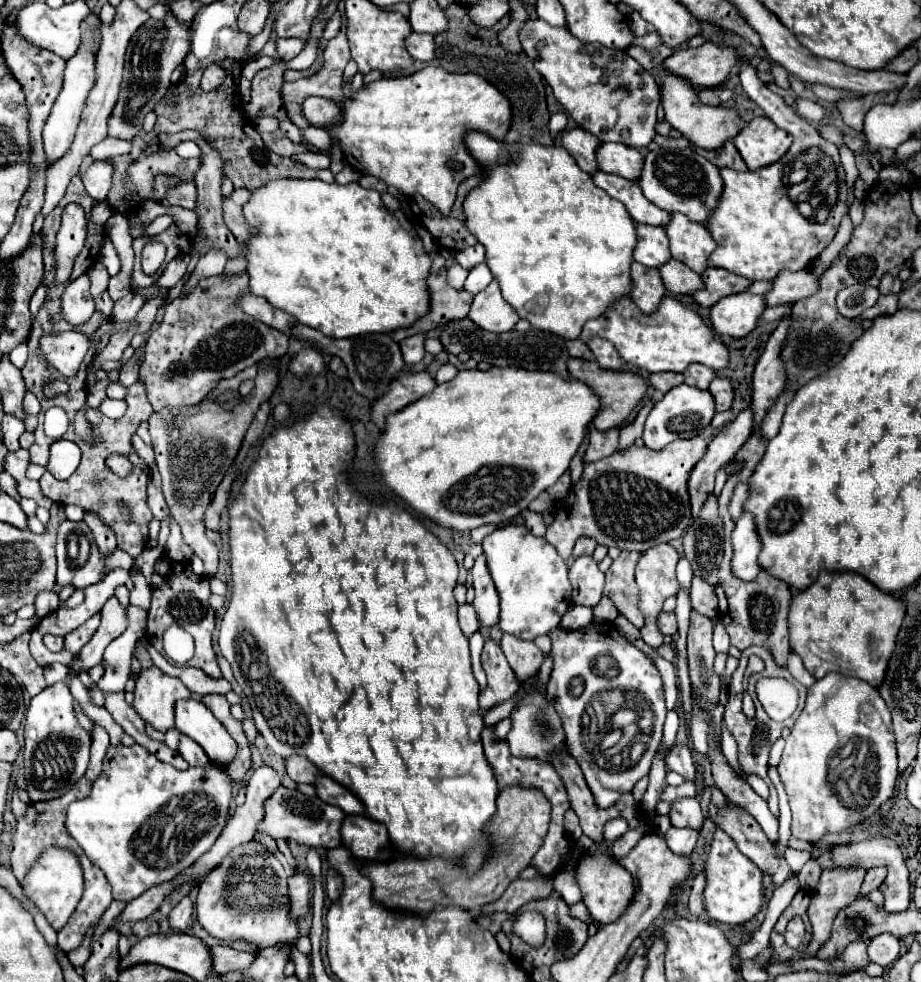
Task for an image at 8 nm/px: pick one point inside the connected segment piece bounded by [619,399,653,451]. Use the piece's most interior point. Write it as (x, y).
(629, 433)

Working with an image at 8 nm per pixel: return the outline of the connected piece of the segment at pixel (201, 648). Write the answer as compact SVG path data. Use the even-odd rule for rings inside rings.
M161 555L155 561L153 585L151 587L153 587L155 593L151 593L151 607L149 607L149 621L147 621L147 641L161 655L165 655L163 645L161 645L163 633L165 633L167 627L179 625L187 633L191 633L193 639L195 639L195 655L187 665L197 667L211 677L221 677L217 655L215 655L213 643L211 643L211 633L215 629L215 609L209 605L209 597L211 597L209 577L193 573L191 563L187 563L187 561L173 561L169 555Z

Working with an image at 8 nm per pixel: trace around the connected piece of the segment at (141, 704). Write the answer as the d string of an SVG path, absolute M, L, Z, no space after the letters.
M149 667L149 669L141 669L139 677L137 677L137 687L135 687L135 711L141 715L143 721L151 723L155 729L159 731L167 731L173 727L173 705L181 699L191 699L193 691L177 677L165 675L159 667Z

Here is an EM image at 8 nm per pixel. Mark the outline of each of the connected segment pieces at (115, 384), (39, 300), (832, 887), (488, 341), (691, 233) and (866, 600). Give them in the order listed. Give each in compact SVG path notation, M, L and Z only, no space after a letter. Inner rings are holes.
M111 381L107 385L107 397L109 399L125 399L127 395L127 387L121 381Z
M41 284L33 294L33 297L30 300L29 309L33 317L35 317L45 301L46 293L46 286Z
M827 869L821 875L819 885L815 887L809 919L813 925L813 941L809 943L809 951L803 957L813 957L813 953L827 941L831 925L839 909L847 907L853 897L859 895L863 877L867 869Z
M461 319L461 321L451 321L449 325L443 327L441 331L441 343L445 347L447 353L459 355L463 351L467 351L475 361L487 361L489 365L495 367L521 367L521 369L537 369L537 371L549 371L549 373L557 373L563 379L569 379L565 361L569 357L567 349L565 349L565 339L553 333L545 333L539 329L529 329L525 333L519 331L507 331L507 333L489 333L485 329L481 329L479 325L475 325L469 319Z
M671 213L669 225L663 225L663 229L669 237L671 257L683 261L693 271L703 273L707 267L707 257L715 249L715 241L707 229L701 223L689 221L681 213Z
M821 571L811 587L803 591L793 589L787 617L789 645L815 679L821 679L829 671L837 671L879 687L903 615L905 605L897 601L897 597L877 589L865 577L851 571Z

